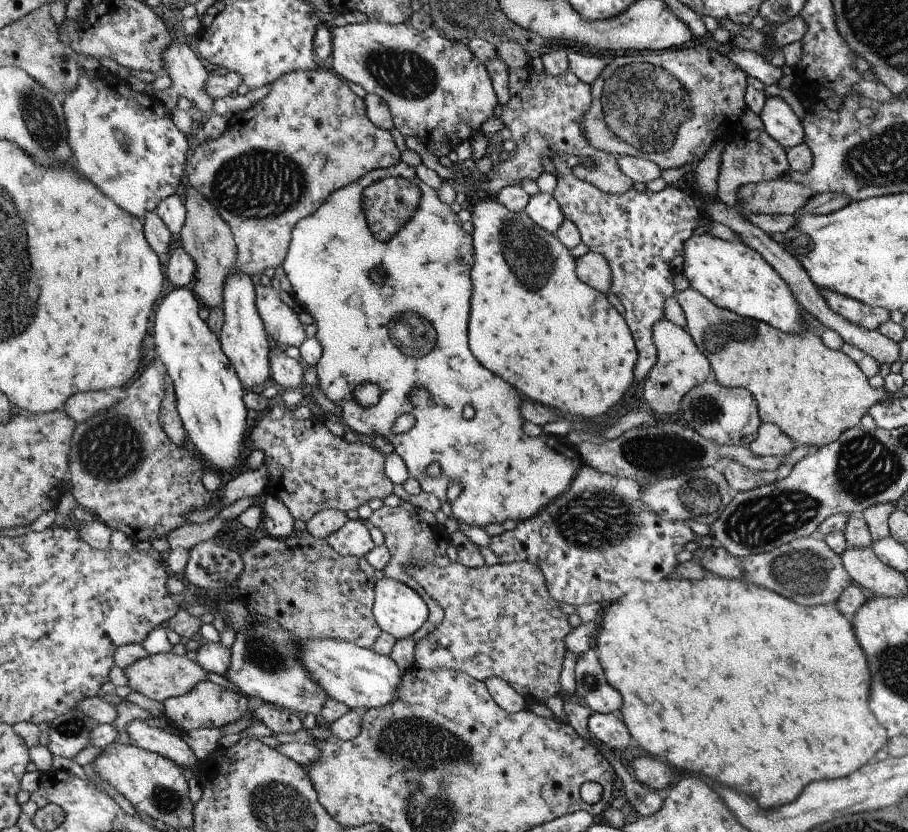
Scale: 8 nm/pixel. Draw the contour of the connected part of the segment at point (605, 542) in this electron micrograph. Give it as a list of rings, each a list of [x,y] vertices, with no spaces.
[[[585,464],[578,470],[568,490],[550,501],[537,515],[518,520],[516,528],[493,536],[489,547],[500,558],[500,563],[526,561],[541,568],[548,592],[560,604],[592,604],[618,600],[635,581],[656,582],[675,574],[676,556],[683,546],[694,541],[688,524],[667,521],[641,501],[643,486],[633,479],[617,478],[602,474]]]

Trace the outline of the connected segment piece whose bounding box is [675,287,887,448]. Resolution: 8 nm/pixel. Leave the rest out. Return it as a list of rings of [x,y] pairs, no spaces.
[[[691,287],[684,292],[677,292],[675,298],[685,313],[687,332],[699,352],[710,362],[717,382],[724,387],[746,388],[757,401],[761,423],[778,426],[796,447],[804,445],[820,448],[832,444],[846,430],[861,426],[861,419],[868,414],[868,410],[876,402],[884,400],[882,392],[887,392],[885,388],[874,388],[869,382],[870,378],[852,358],[841,350],[831,350],[824,346],[820,333],[813,329],[804,330],[800,334],[786,334],[770,324],[719,308]]]

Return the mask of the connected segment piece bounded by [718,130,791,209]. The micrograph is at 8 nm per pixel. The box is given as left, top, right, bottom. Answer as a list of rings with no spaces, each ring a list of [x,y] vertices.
[[[752,130],[748,134],[728,143],[722,164],[720,164],[720,176],[718,176],[718,199],[724,206],[730,208],[740,207],[738,190],[746,184],[758,184],[774,180],[782,180],[786,172],[790,172],[790,164],[787,160],[786,150],[773,140],[765,130]]]

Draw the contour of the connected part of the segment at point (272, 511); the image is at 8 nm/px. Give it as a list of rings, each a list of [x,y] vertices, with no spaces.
[[[267,492],[262,512],[264,528],[271,537],[283,539],[297,533],[294,528],[295,518],[290,514],[288,507],[274,494]]]

